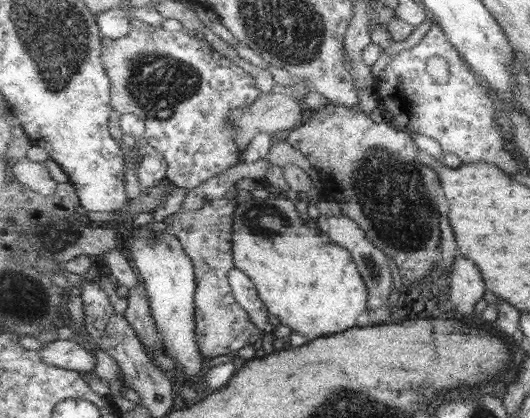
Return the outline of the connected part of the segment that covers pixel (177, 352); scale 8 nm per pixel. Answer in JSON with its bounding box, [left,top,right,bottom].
[130,228,208,384]

